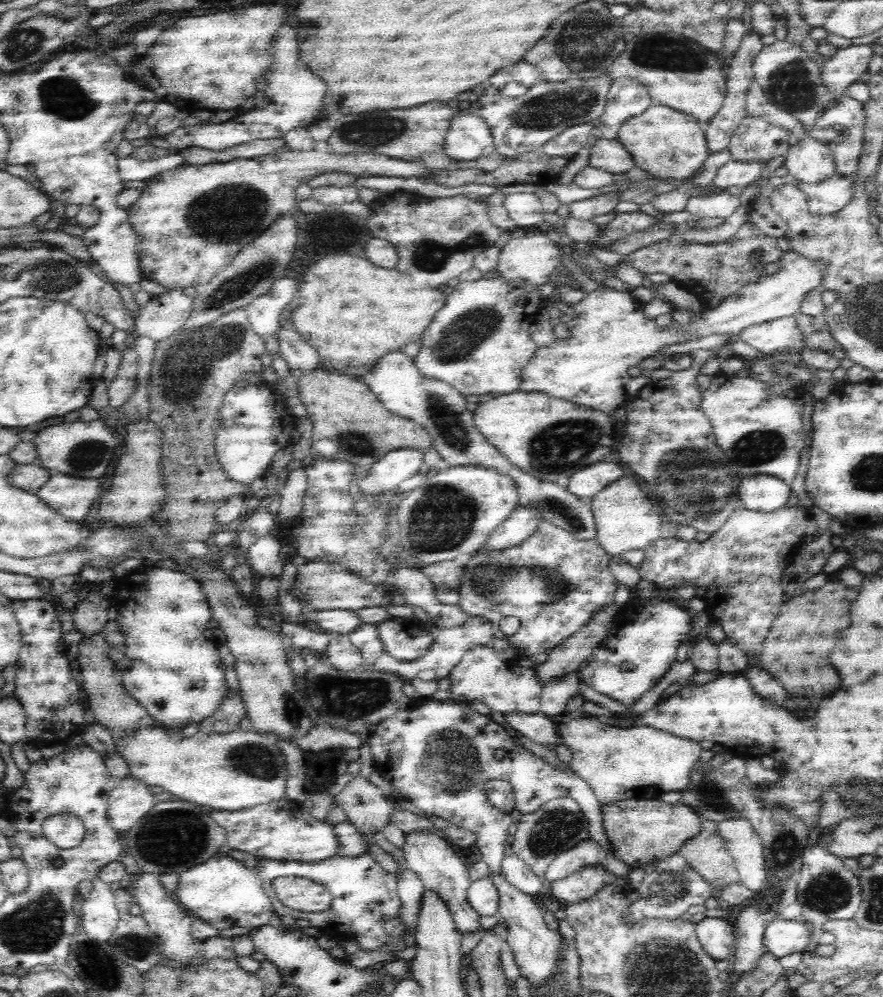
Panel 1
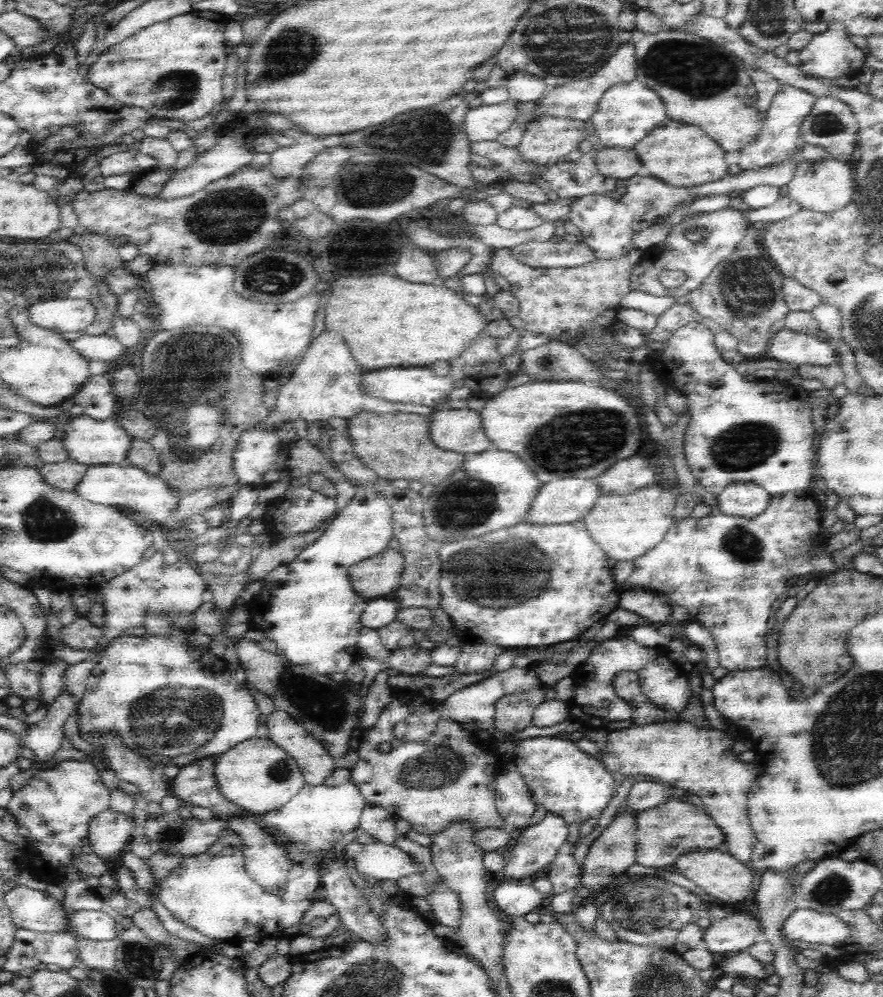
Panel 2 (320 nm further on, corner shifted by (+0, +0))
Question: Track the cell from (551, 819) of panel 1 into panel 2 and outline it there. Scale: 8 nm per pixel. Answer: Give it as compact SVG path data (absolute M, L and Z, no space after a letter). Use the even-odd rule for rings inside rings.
M546 813L542 822L525 828L515 835L516 846L511 850L510 857L505 858L503 866L504 881L520 881L522 878L534 876L536 872L544 870L556 856L558 849L563 848L568 838L568 825L556 813Z

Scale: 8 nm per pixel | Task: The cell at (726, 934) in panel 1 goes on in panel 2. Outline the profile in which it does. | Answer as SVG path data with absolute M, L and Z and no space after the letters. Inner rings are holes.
M752 912L730 913L715 919L704 931L703 942L710 952L730 954L748 951L760 936L761 922Z

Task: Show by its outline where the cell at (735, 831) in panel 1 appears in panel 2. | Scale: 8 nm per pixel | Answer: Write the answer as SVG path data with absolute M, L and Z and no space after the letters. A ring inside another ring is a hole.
M676 720L668 723L624 726L624 730L612 731L607 744L598 756L610 771L618 770L624 776L642 776L670 787L682 788L702 799L702 806L725 834L729 854L747 863L752 856L756 837L750 825L747 802L750 787L757 779L753 763L745 763L732 753L737 738L730 731L714 730L710 726L696 726Z

